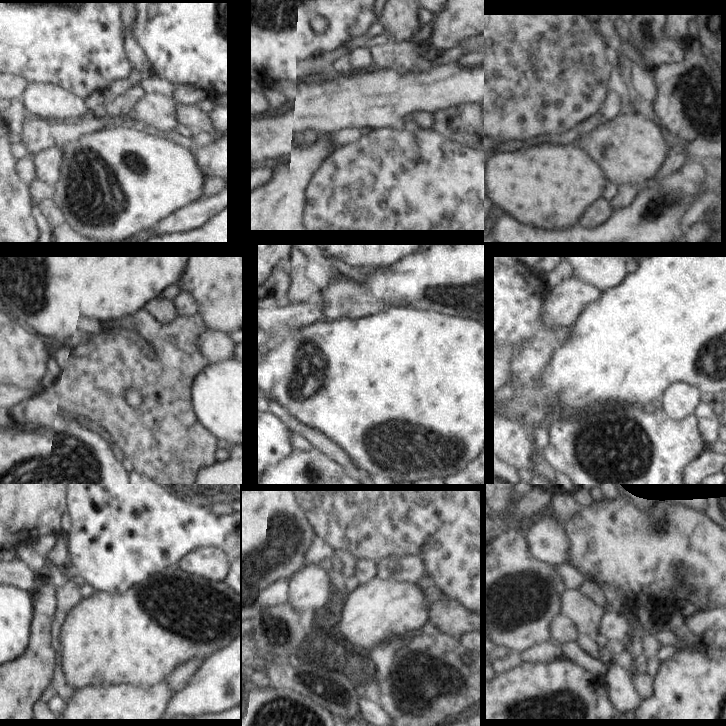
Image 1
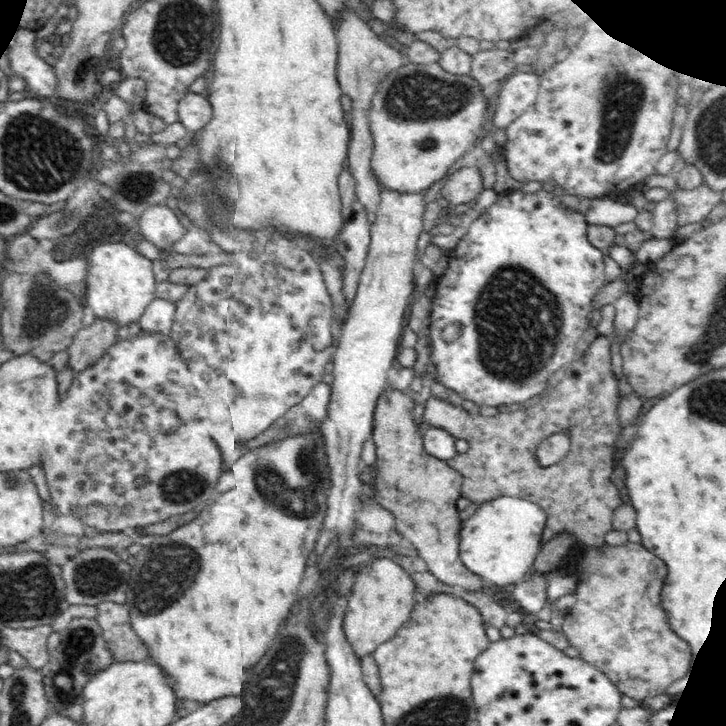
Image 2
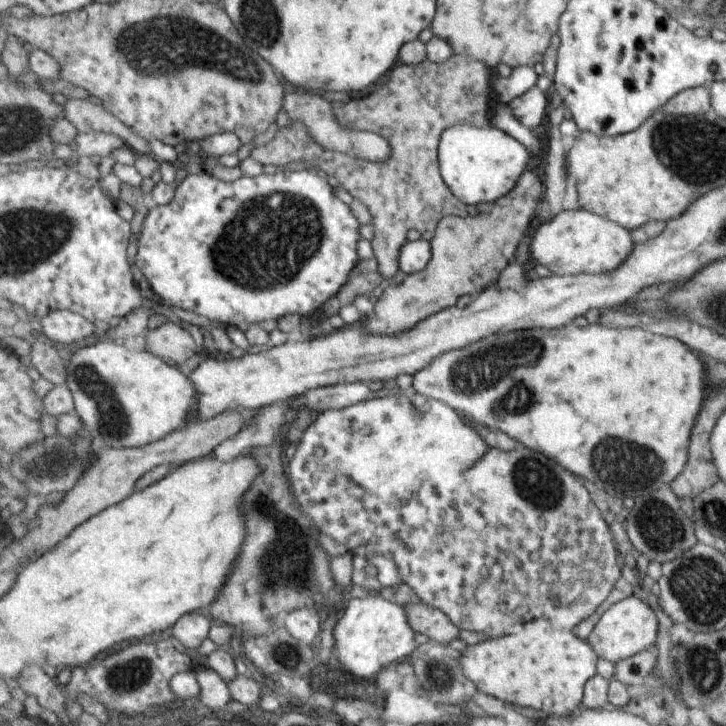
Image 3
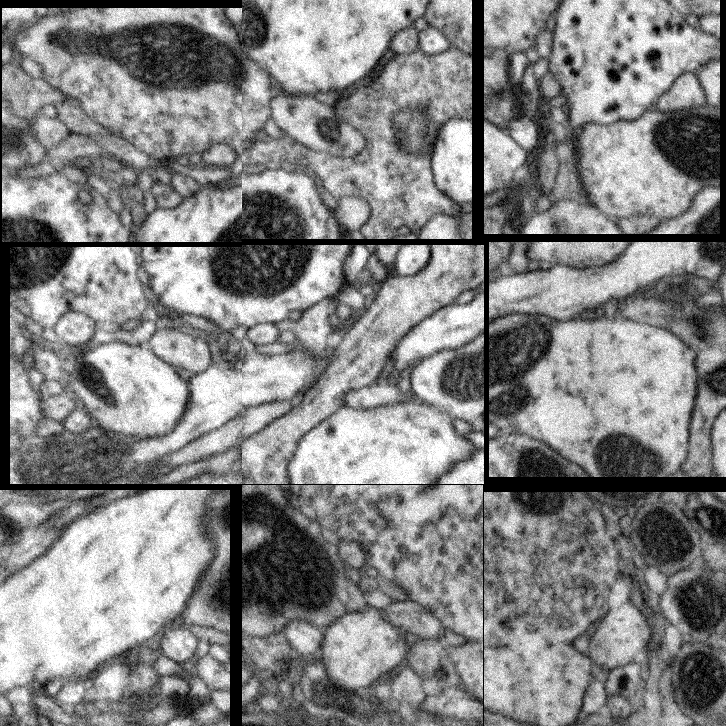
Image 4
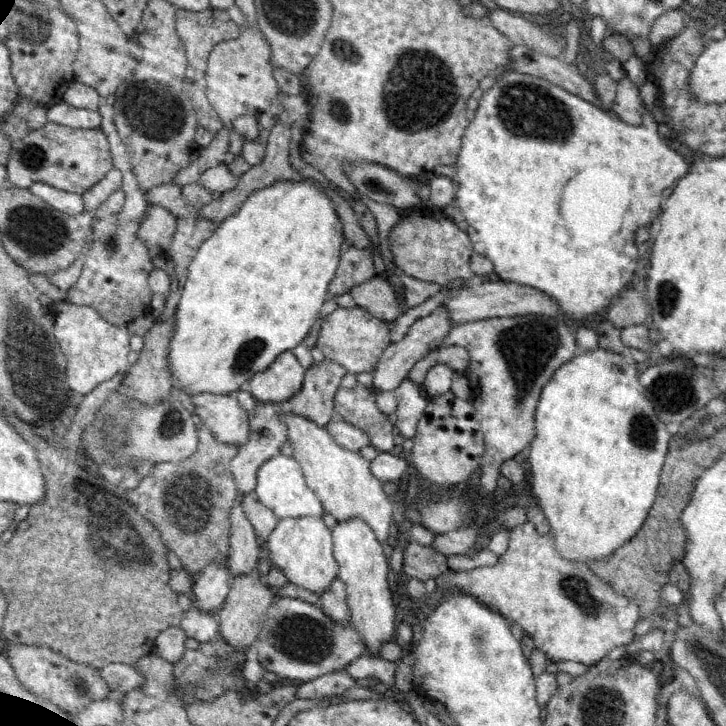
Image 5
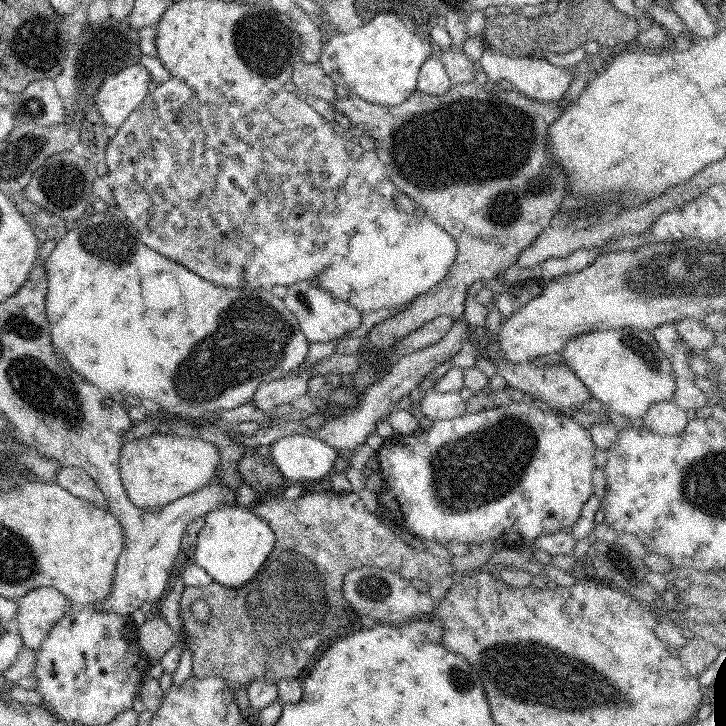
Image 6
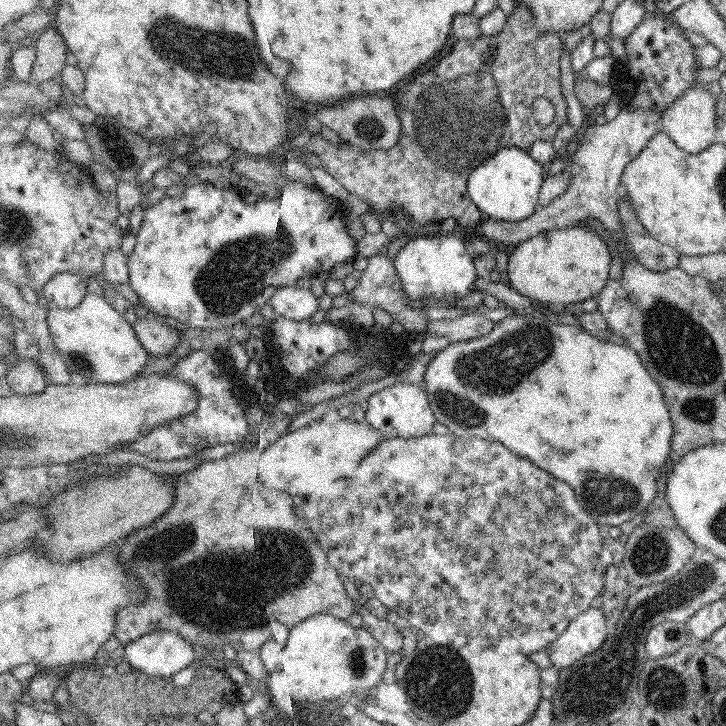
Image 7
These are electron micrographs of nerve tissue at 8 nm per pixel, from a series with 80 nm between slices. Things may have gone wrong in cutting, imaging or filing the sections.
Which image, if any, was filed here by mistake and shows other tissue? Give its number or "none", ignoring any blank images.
5

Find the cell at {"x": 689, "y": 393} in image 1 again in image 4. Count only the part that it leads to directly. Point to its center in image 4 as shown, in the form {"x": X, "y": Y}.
{"x": 179, "y": 645}

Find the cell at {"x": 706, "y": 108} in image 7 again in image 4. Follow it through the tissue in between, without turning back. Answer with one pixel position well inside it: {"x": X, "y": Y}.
{"x": 686, "y": 93}

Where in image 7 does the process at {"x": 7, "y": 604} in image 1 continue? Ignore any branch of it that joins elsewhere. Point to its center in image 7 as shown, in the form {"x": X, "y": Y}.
{"x": 508, "y": 187}

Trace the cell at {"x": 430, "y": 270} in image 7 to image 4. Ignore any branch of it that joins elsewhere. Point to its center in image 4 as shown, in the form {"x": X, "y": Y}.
{"x": 416, "y": 255}

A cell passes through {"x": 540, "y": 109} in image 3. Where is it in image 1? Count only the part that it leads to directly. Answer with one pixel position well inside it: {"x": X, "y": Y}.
{"x": 13, "y": 573}

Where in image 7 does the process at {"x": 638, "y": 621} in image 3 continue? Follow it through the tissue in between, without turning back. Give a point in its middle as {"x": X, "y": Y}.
{"x": 584, "y": 636}

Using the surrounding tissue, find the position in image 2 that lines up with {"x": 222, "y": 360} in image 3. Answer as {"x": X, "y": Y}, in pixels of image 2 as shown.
{"x": 424, "y": 223}

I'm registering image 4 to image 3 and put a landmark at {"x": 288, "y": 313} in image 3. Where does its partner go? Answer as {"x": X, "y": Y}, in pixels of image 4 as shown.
{"x": 287, "y": 315}

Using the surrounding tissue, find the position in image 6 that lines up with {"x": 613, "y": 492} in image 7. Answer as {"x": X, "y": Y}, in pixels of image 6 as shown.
{"x": 103, "y": 242}

